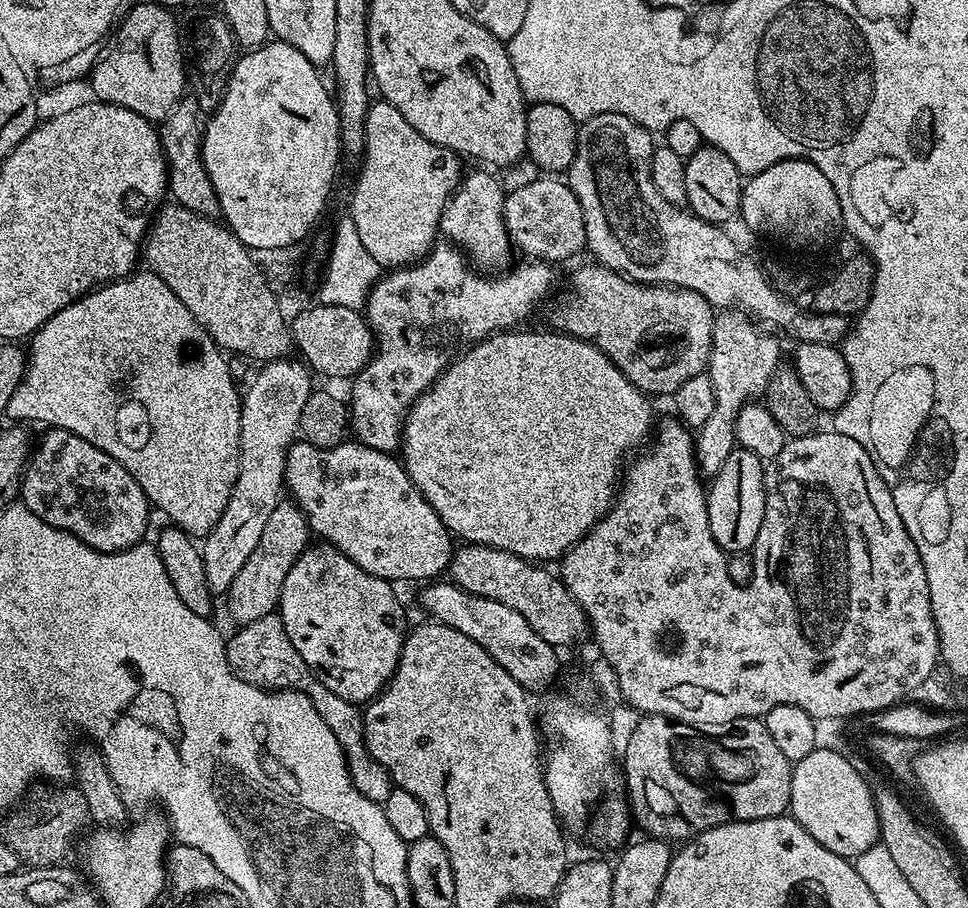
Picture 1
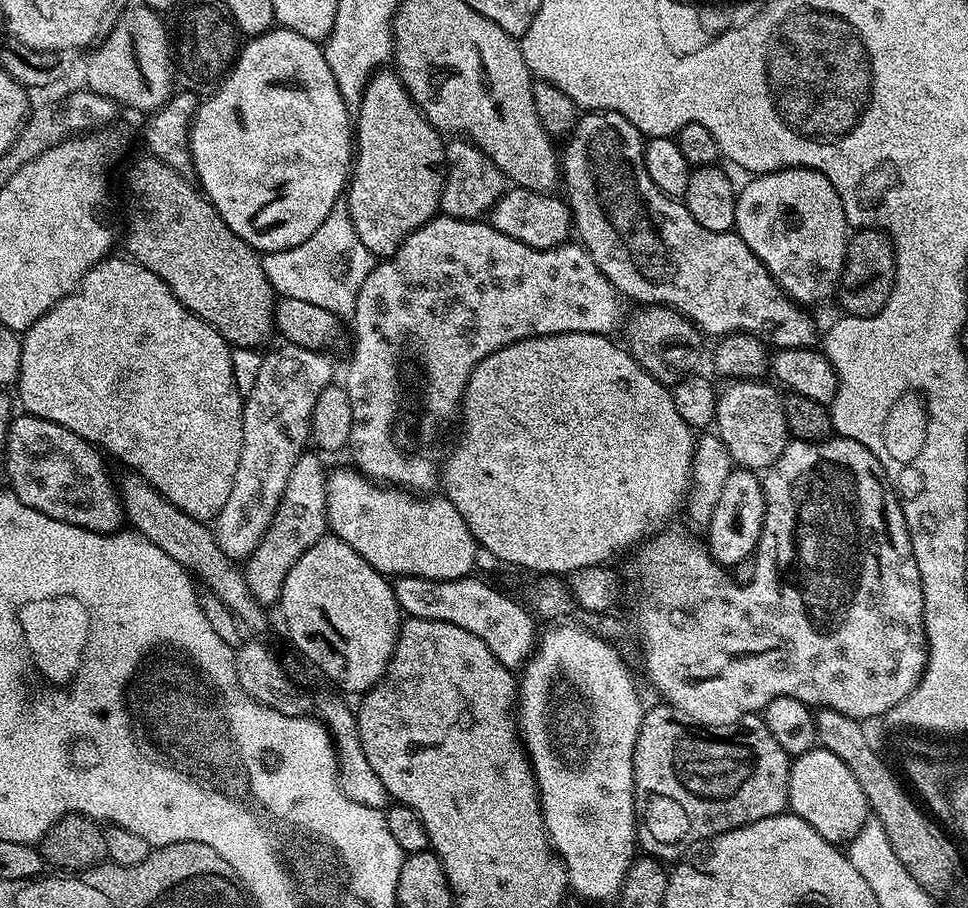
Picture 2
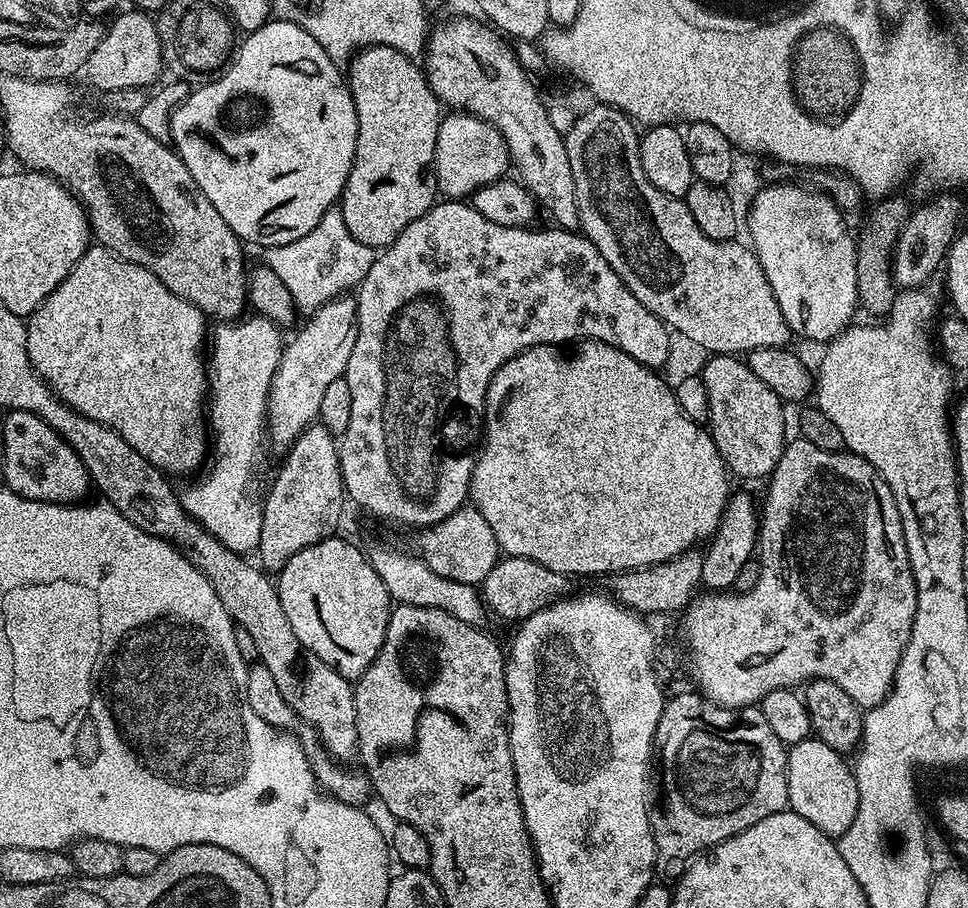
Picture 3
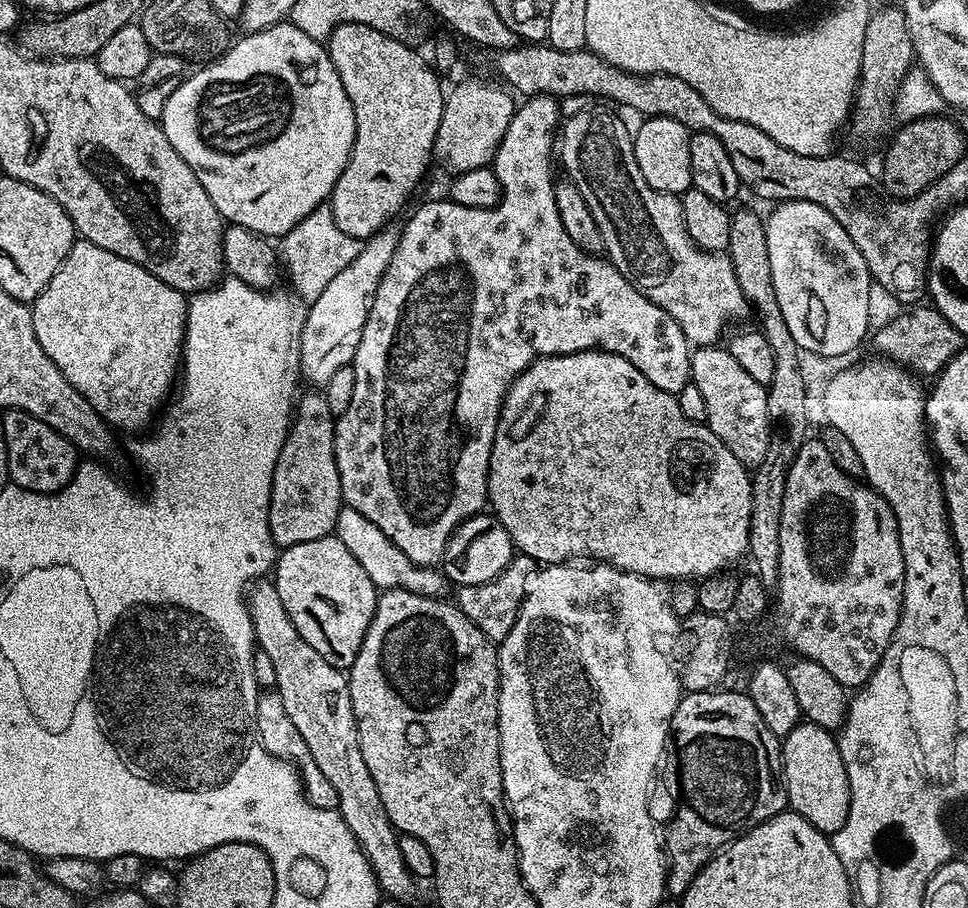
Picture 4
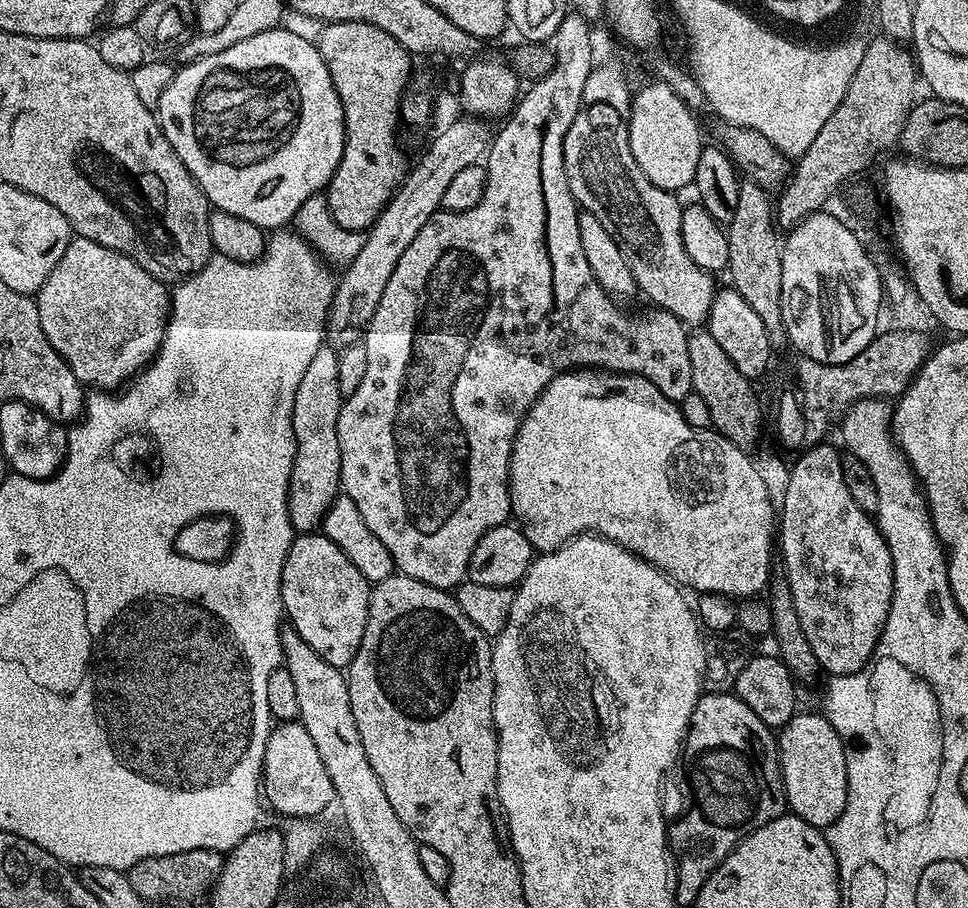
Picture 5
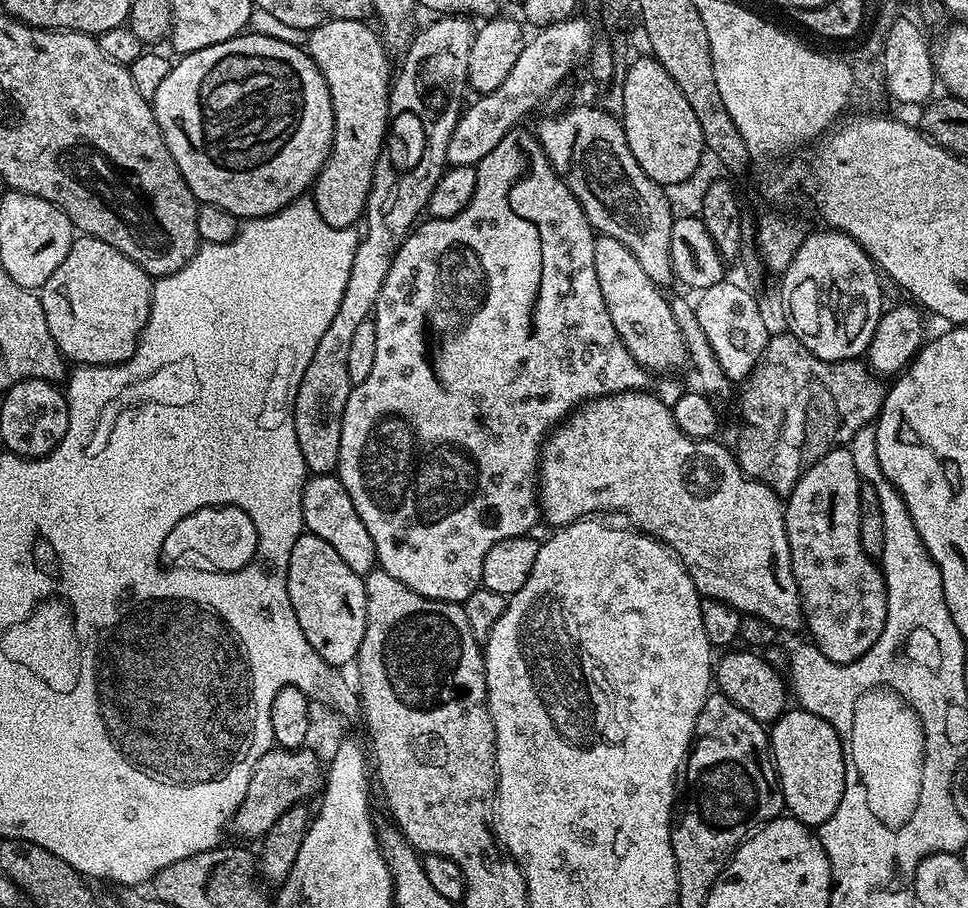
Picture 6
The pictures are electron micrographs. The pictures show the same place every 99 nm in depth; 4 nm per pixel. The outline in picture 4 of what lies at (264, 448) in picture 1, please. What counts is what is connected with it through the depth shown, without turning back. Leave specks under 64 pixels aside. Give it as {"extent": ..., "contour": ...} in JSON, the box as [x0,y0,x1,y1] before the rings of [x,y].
{"extent":[300,226,400,385],"contour":[[[392,226],[383,228],[363,241],[358,258],[354,258],[354,262],[341,270],[326,285],[326,290],[308,304],[308,317],[300,339],[300,367],[303,375],[316,383],[313,385],[324,385],[336,371],[342,370],[342,366],[352,363],[358,342],[362,342],[362,330],[370,306],[374,306],[382,274],[386,274],[386,266],[390,266],[390,258],[394,258],[394,250],[400,241],[400,232],[394,229]]]}

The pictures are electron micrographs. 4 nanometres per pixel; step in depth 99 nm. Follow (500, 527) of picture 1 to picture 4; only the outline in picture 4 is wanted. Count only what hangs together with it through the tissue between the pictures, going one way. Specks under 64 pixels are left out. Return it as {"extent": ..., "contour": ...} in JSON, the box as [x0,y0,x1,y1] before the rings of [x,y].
{"extent":[488,352,752,582],"contour":[[[575,352],[574,354],[566,354],[565,356],[542,356],[540,359],[534,361],[508,387],[508,392],[504,395],[504,405],[500,408],[500,421],[494,434],[494,446],[490,452],[488,504],[490,505],[491,515],[495,516],[498,522],[502,522],[502,526],[506,526],[506,534],[510,534],[513,549],[519,555],[529,556],[540,566],[563,564],[575,561],[577,558],[587,558],[592,562],[603,562],[615,568],[621,568],[624,572],[633,572],[639,576],[646,576],[653,582],[665,582],[664,580],[699,582],[705,576],[715,576],[723,573],[725,570],[731,569],[728,568],[731,564],[736,564],[743,556],[745,559],[749,555],[748,543],[750,542],[750,518],[752,514],[752,478],[749,469],[742,462],[738,462],[738,458],[734,458],[734,454],[730,454],[730,450],[726,450],[724,443],[710,431],[707,423],[696,424],[690,418],[686,418],[686,414],[682,414],[682,406],[678,406],[676,396],[673,393],[666,390],[658,390],[658,386],[654,386],[654,382],[650,382],[650,378],[646,378],[646,374],[642,374],[642,370],[638,370],[638,366],[630,366],[630,362],[626,362],[626,358],[622,358],[618,354],[610,354],[609,352]]]}

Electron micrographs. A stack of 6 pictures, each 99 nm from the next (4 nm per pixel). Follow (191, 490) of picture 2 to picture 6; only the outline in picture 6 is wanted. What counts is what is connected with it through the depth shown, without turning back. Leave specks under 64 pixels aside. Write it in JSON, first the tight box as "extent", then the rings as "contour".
{"extent":[38,235,153,366],"contour":[[[77,235],[62,266],[58,266],[58,270],[54,270],[54,274],[50,274],[50,278],[46,278],[46,282],[38,289],[42,314],[46,314],[46,326],[50,326],[50,334],[58,346],[60,355],[65,361],[76,366],[121,364],[130,359],[150,314],[153,283],[153,277],[144,272],[142,266],[114,250],[110,242],[102,242],[93,236]]]}

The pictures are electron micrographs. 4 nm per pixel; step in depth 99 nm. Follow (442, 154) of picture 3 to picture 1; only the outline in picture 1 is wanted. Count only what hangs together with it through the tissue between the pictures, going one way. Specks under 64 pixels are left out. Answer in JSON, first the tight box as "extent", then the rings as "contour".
{"extent":[440,171,514,270],"contour":[[[491,171],[472,172],[463,177],[456,193],[440,215],[440,232],[461,249],[469,261],[480,270],[504,270],[509,267],[514,245],[508,236],[504,221],[504,198],[506,191],[501,181]]]}

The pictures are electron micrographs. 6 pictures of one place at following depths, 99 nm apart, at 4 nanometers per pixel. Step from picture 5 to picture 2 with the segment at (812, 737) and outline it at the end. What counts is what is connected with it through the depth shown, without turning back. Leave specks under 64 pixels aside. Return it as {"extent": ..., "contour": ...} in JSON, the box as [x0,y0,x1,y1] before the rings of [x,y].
{"extent":[788,746,870,846],"contour":[[[819,746],[795,757],[791,765],[788,808],[802,817],[811,828],[818,830],[818,834],[822,834],[826,842],[837,846],[847,845],[848,841],[860,833],[870,816],[862,786],[858,786],[858,778],[854,778],[854,774],[846,770],[846,762],[842,762],[838,754],[830,754],[830,750]]]}

